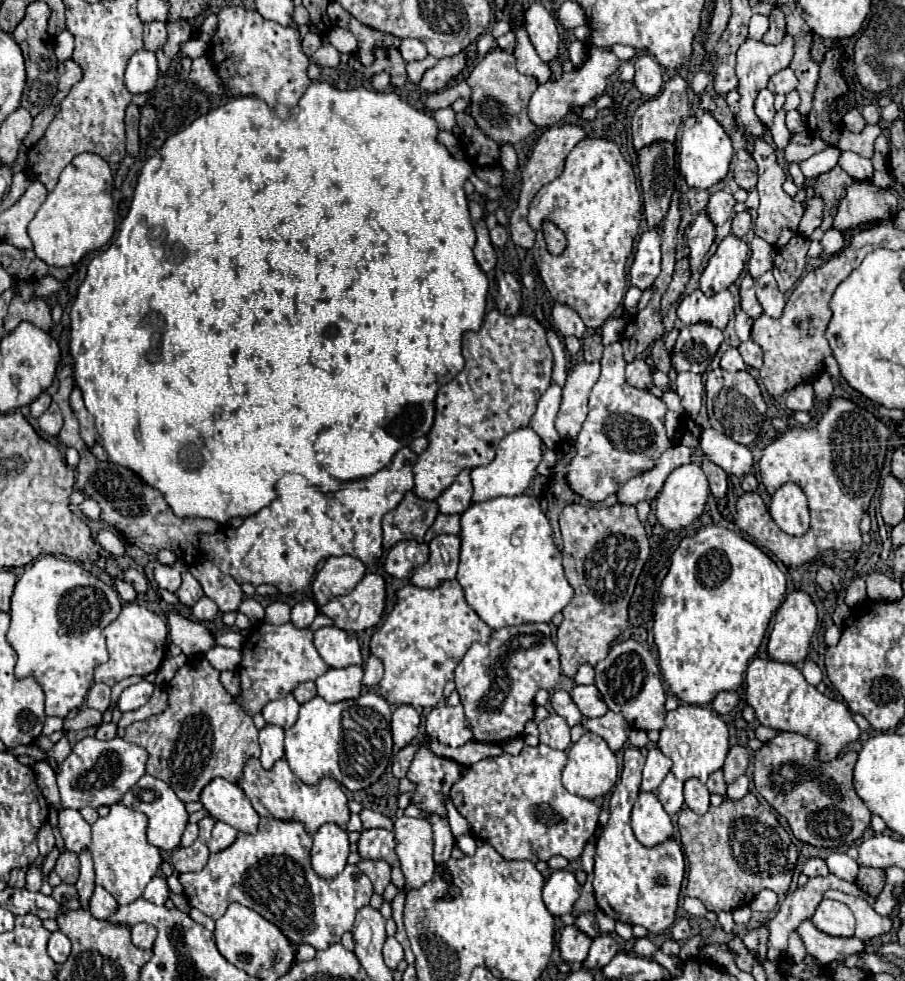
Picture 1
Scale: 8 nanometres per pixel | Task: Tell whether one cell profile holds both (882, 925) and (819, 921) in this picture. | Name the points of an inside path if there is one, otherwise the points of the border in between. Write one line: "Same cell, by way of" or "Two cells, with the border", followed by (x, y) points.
Two cells, with the border (823, 899), (837, 900), (838, 902), (842, 902), (842, 904), (846, 904), (846, 906), (850, 908), (850, 910), (854, 913), (855, 916), (854, 936)

